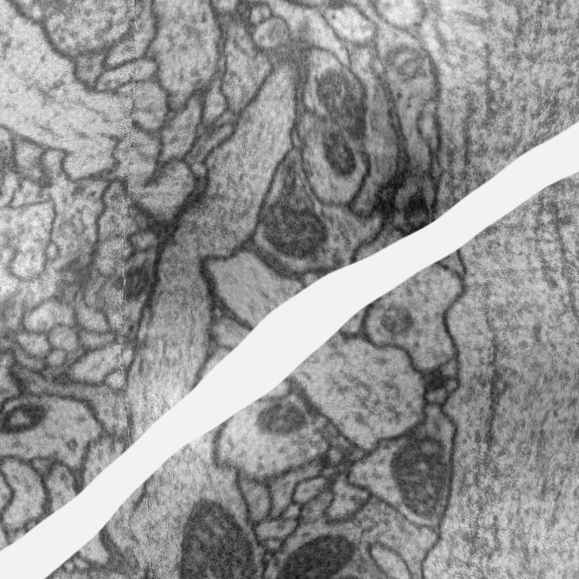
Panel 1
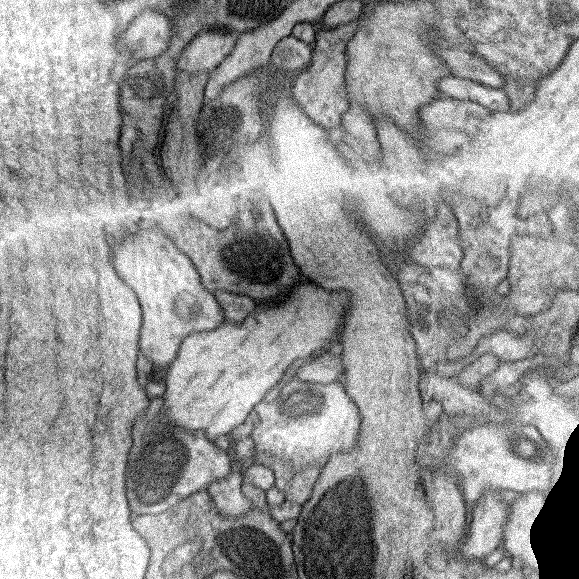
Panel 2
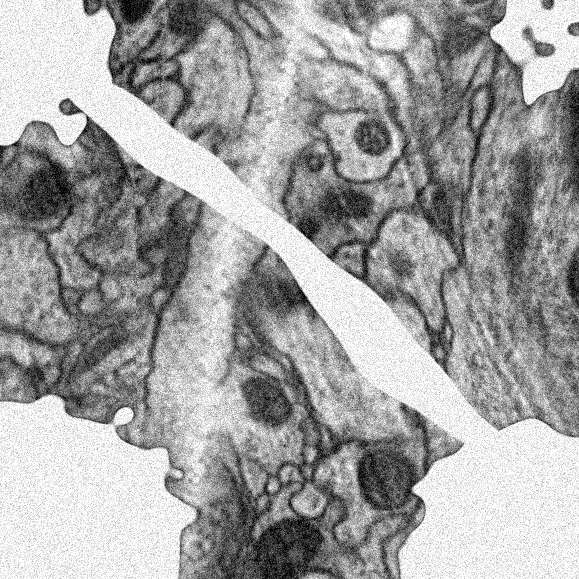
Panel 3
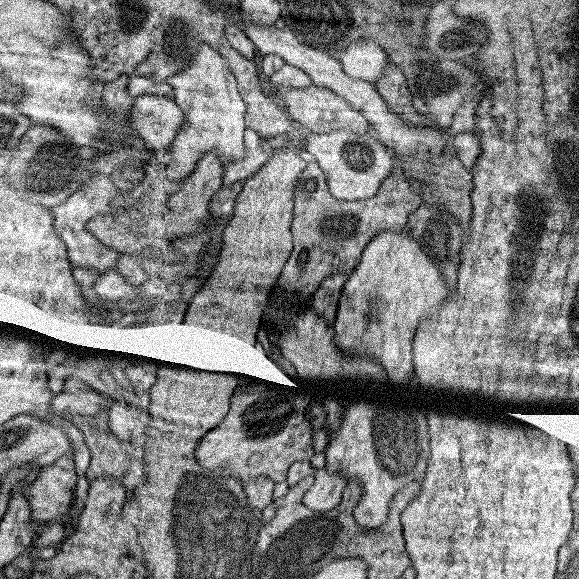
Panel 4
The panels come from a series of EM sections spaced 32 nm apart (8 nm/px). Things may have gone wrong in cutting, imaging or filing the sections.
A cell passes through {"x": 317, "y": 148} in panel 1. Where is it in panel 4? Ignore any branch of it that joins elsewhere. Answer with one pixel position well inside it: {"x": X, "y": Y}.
{"x": 353, "y": 161}

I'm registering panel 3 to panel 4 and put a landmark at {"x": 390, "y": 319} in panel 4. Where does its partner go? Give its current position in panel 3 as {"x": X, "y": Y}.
{"x": 419, "y": 275}

